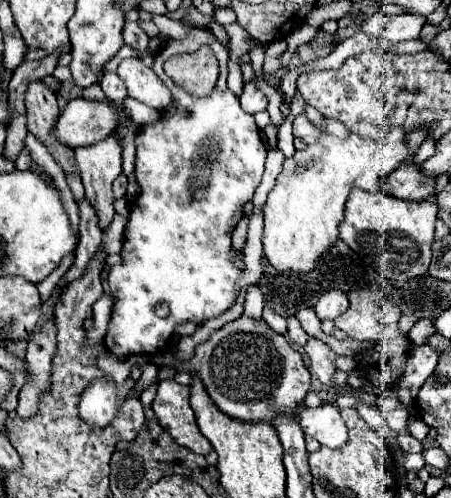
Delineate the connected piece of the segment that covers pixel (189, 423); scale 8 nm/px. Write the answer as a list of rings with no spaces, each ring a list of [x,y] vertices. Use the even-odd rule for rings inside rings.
[[[162,380],[152,402],[152,410],[176,444],[202,456],[212,452],[212,444],[198,430],[194,412],[190,408],[190,386],[182,386],[174,380]]]

